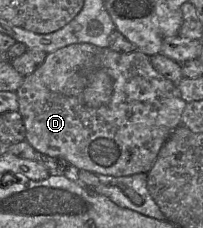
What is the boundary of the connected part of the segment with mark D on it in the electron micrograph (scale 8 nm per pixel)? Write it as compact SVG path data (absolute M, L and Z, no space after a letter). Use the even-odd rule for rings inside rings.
M77 43L63 47L47 54L44 63L32 74L24 77L22 84L16 91L18 96L18 113L22 116L26 129L26 141L37 151L54 158L63 158L77 170L86 170L94 174L109 175L114 177L131 176L138 173L148 173L154 165L158 153L175 129L182 124L182 113L187 102L181 97L177 86L157 72L150 60L150 56L139 50L131 53L118 53L109 47L98 47L88 43ZM103 68L113 80L113 95L107 105L91 108L83 101L83 91L87 84L87 75L94 69Z

